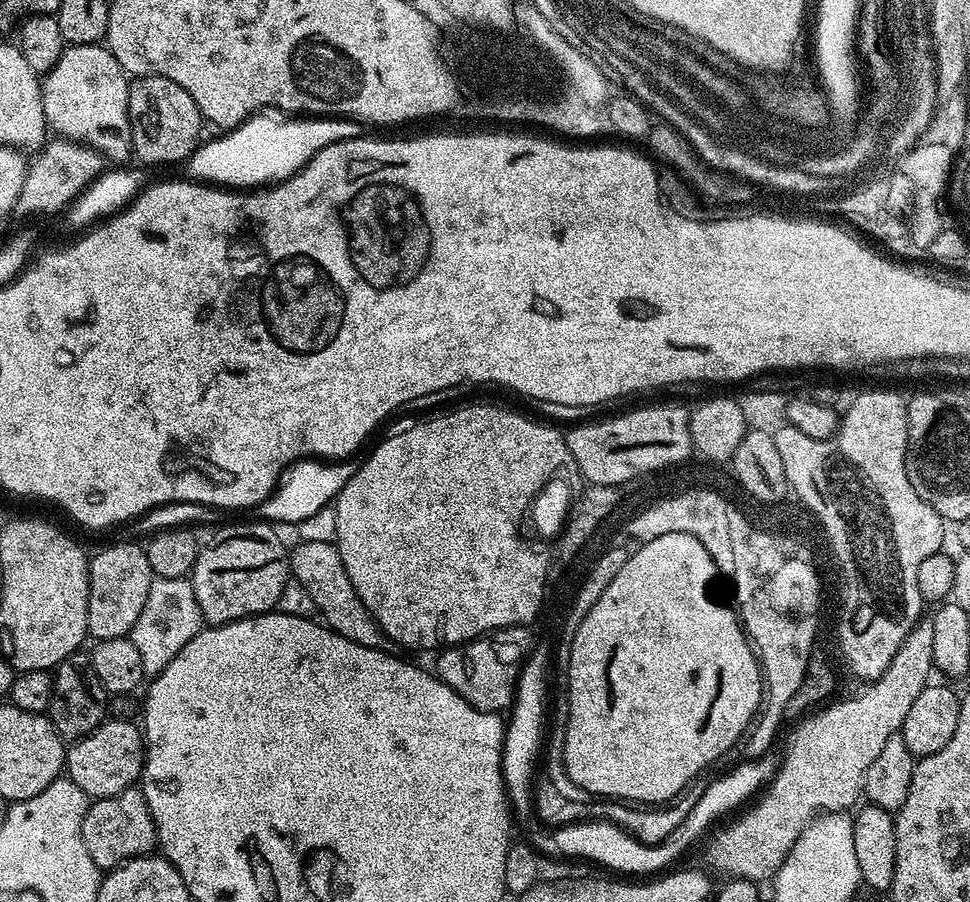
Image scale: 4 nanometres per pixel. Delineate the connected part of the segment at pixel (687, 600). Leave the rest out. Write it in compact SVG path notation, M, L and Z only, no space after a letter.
M664 534L664 540L656 539L656 544L648 544L648 548L644 548L644 552L640 552L640 556L636 556L636 560L632 560L632 564L628 564L628 568L622 568L622 570L618 570L618 574L614 574L614 582L610 582L610 586L606 586L606 590L602 590L602 598L598 598L598 602L594 602L594 606L590 606L590 614L586 614L586 618L582 618L582 626L578 626L578 630L570 639L567 647L569 686L566 689L568 720L566 719L564 724L564 769L575 784L587 789L589 797L615 798L620 802L635 802L640 806L663 804L670 798L679 796L680 791L687 784L691 784L697 779L695 776L703 768L710 767L719 756L724 756L732 747L737 747L741 741L736 736L736 732L740 732L740 728L744 728L744 720L748 720L748 716L756 718L752 712L752 708L756 708L756 692L760 692L760 684L756 684L756 664L752 664L752 656L748 656L748 648L744 648L744 636L740 636L740 628L736 628L736 620L732 620L732 616L728 616L728 612L724 612L724 608L720 608L720 604L716 604L716 600L712 600L712 596L708 596L708 584L712 584L713 561L708 560L708 556L704 556L704 548L700 548L701 545L696 544L696 540L688 540L686 534Z

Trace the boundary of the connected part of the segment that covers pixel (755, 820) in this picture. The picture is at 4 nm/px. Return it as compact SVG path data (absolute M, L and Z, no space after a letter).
M921 618L916 621L902 646L898 646L898 654L894 654L890 666L886 666L884 673L865 687L868 688L865 692L860 692L849 700L840 700L837 704L829 703L813 711L807 718L801 719L795 725L796 733L788 744L788 753L783 753L780 766L767 785L766 791L747 809L749 812L745 816L737 815L733 824L726 825L713 838L712 845L708 848L709 866L714 871L721 872L721 877L724 878L771 881L810 821L825 812L843 812L851 809L851 804L856 799L861 799L864 775L870 762L878 758L878 753L881 752L882 746L886 746L890 737L899 733L914 698L918 698L918 694L922 694L922 690L928 687L928 675L933 675L934 672L933 658L934 622L931 618Z

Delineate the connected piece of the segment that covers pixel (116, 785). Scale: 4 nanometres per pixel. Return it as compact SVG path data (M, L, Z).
M105 719L88 736L75 741L66 752L66 776L89 798L116 796L139 781L144 768L144 734L128 720Z

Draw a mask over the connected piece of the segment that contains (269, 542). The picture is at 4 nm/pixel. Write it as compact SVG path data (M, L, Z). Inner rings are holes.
M268 522L257 523L232 524L229 528L220 528L213 534L212 541L199 549L190 579L203 619L209 625L229 624L247 616L261 616L263 612L271 612L279 605L282 590L290 579L290 556L286 548L284 552L284 544L275 532L277 529Z

